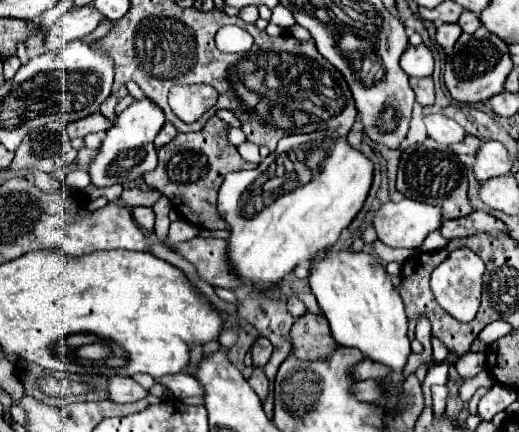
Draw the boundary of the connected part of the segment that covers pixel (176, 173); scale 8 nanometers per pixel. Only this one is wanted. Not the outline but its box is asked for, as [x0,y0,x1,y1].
[143,115,257,229]

